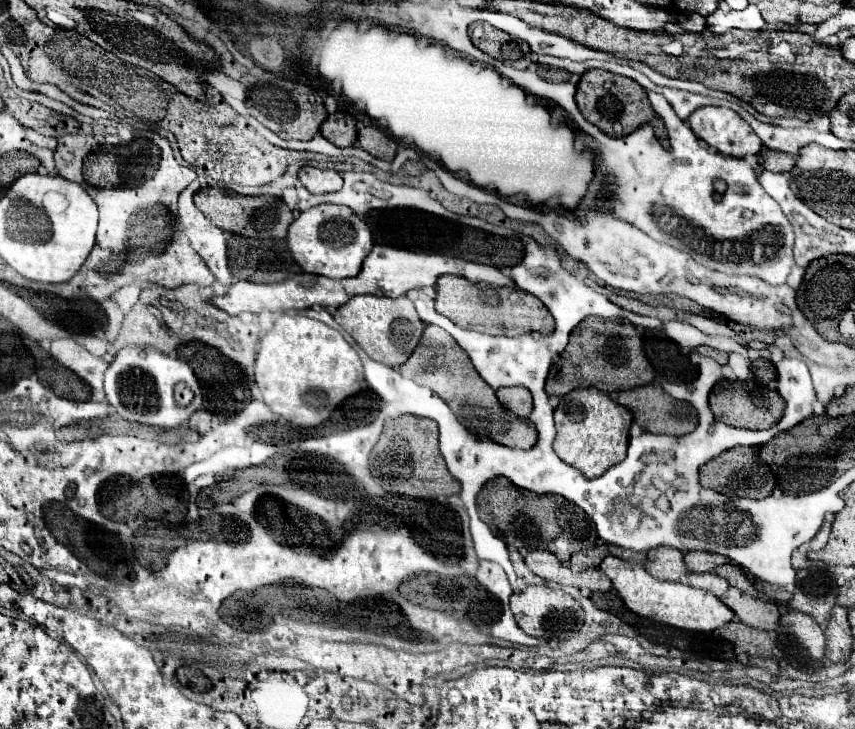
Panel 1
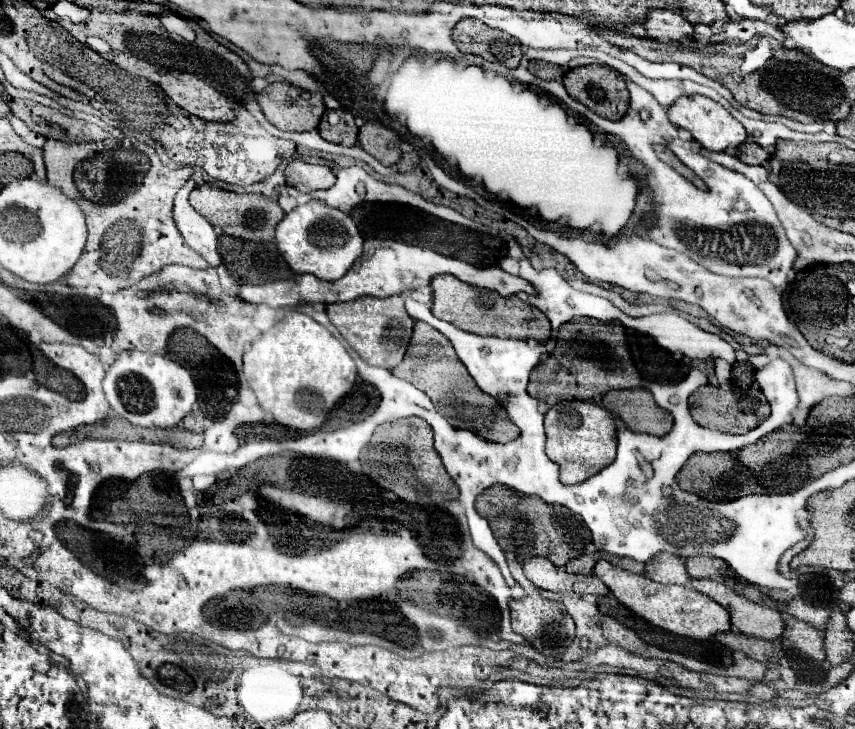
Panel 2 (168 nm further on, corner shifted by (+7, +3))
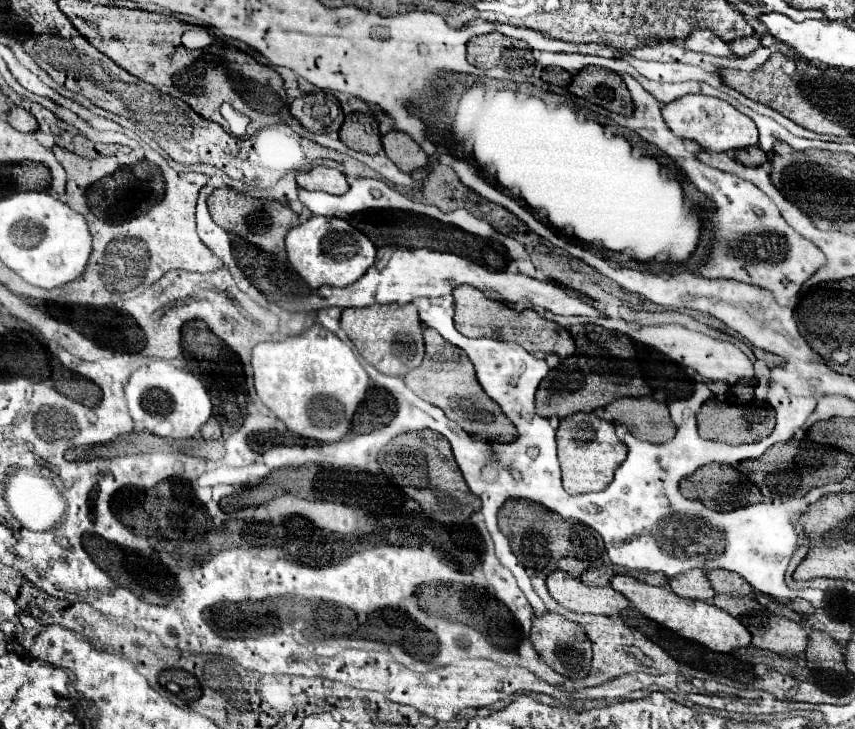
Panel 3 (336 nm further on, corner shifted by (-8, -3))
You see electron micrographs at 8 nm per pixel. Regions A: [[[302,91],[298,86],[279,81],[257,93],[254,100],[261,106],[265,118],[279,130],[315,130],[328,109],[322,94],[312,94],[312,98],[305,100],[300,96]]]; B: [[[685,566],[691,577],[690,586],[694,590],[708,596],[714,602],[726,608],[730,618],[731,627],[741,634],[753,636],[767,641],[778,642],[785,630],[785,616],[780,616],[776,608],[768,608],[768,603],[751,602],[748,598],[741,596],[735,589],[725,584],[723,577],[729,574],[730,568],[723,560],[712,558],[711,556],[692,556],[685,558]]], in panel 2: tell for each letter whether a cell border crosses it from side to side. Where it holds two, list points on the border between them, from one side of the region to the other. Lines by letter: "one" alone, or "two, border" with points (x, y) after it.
A: one
B: two, border (722, 578), (703, 577), (691, 579)

